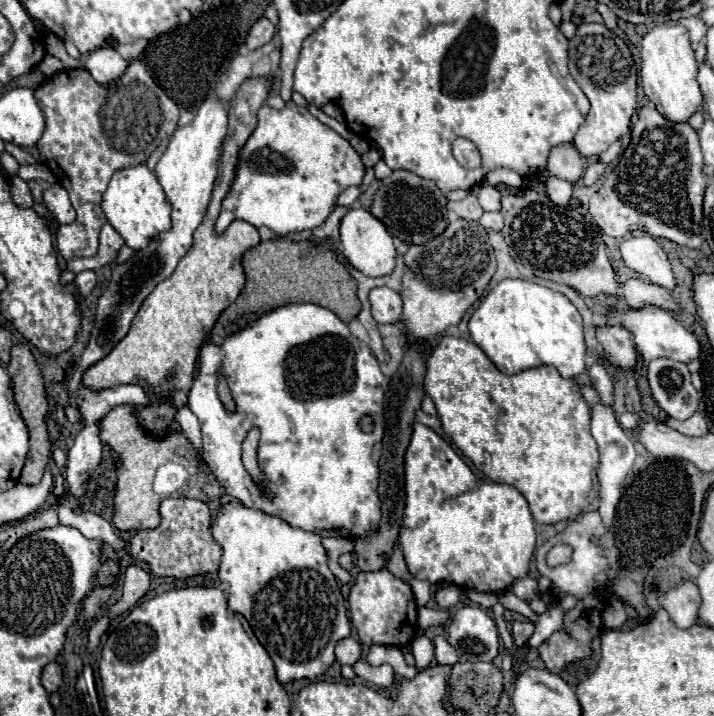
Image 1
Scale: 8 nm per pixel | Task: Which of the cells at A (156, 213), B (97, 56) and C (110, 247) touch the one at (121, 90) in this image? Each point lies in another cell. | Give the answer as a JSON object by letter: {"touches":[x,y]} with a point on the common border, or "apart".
{"A":{"touches":[107,187]},"B":{"touches":[97,81]},"C":{"touches":[97,248]}}

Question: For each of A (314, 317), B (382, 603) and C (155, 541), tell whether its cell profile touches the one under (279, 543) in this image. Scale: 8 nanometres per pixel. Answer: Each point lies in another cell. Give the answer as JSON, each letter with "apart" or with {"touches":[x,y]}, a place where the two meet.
{"A":{"touches":[276,515]},"B":{"touches":[349,613]},"C":{"touches":[219,545]}}

